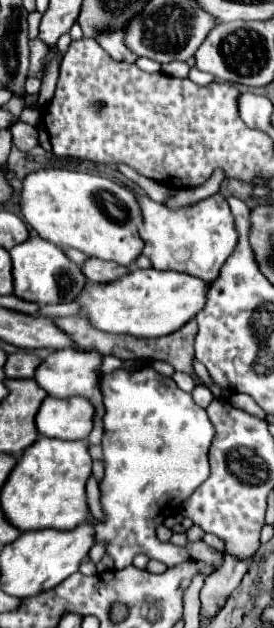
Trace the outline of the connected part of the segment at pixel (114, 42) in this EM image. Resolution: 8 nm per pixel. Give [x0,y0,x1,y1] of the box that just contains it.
[97,30,137,62]

